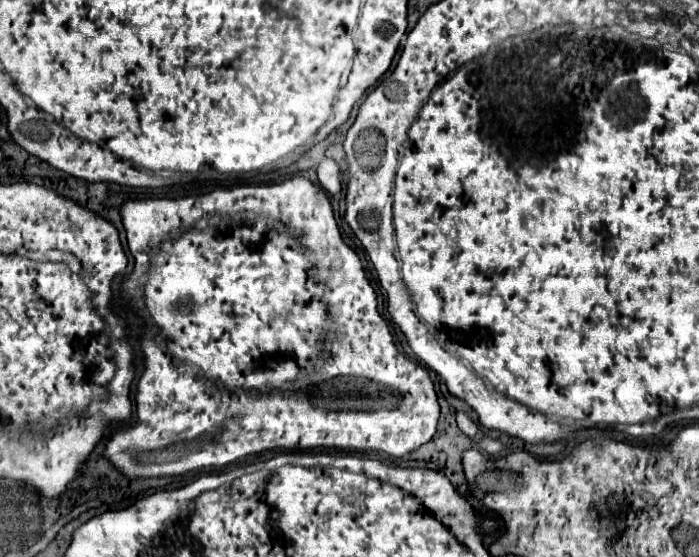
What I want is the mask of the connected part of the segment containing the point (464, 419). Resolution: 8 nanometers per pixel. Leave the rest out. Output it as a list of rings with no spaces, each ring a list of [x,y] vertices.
[[[458,411],[458,413],[456,413],[456,423],[458,423],[458,427],[460,427],[470,439],[476,439],[476,435],[478,435],[478,425],[468,417],[468,413]]]

